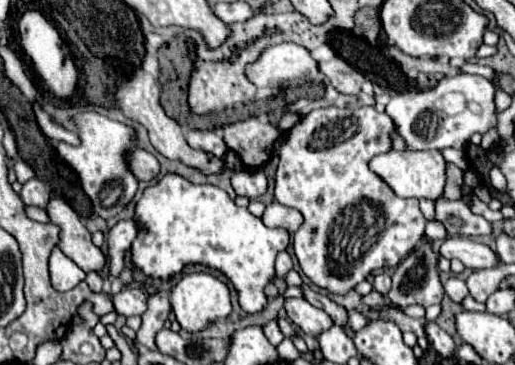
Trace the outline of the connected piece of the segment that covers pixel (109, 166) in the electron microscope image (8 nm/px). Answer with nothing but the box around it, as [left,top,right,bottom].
[57,112,137,220]

